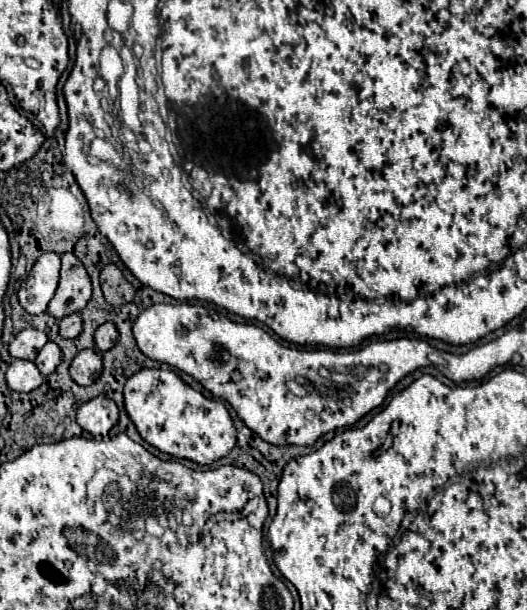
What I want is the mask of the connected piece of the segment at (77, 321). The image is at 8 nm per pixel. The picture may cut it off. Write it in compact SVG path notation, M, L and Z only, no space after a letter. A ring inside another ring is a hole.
M73 313L59 321L59 333L65 339L75 339L81 333L81 329L83 329L83 319L79 313Z

